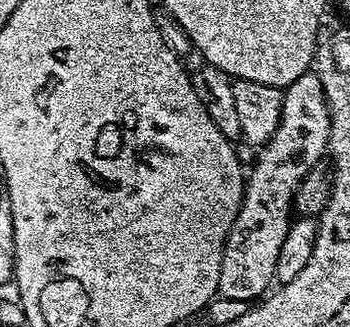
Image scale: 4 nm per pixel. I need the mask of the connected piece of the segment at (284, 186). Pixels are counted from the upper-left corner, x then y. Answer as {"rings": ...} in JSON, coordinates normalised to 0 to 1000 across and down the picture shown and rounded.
{"rings":[[[894,214],[871,220],[811,272],[797,385],[766,434],[743,443],[737,465],[746,468],[726,483],[723,505],[714,514],[709,505],[689,639],[643,731],[623,908],[723,924],[771,890],[791,841],[797,765],[843,648],[837,596],[866,532],[877,532],[889,508],[920,498],[940,450],[943,385],[914,229]]]}

